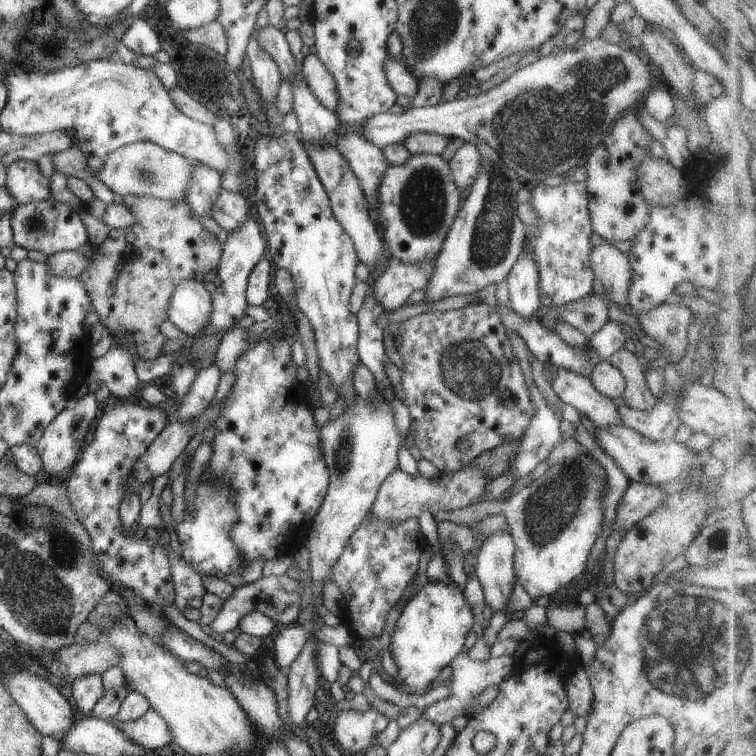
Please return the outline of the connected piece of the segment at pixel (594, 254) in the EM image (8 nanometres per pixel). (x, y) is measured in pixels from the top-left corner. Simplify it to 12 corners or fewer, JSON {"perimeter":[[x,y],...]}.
{"perimeter":[[605,241],[589,259],[595,278],[629,310],[634,277],[629,256]]}

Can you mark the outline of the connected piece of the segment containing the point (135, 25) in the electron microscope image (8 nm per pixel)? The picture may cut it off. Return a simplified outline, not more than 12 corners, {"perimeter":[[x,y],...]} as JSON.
{"perimeter":[[136,18],[120,40],[136,54],[162,46],[154,28]]}

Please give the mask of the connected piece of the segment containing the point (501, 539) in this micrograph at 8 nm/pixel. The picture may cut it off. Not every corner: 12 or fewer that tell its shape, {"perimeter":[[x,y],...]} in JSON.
{"perimeter":[[500,532],[474,559],[485,604],[504,610],[517,581],[513,536]]}

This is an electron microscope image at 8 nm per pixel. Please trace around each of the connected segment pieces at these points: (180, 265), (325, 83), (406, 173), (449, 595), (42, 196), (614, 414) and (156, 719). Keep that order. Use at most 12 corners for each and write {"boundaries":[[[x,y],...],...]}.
{"boundaries":[[[124,195],[78,278],[110,333],[162,355],[175,286],[223,244],[182,200]],[[304,57],[302,73],[317,99],[336,112],[335,80],[320,57]],[[413,154],[377,186],[390,258],[432,263],[466,198],[449,162]],[[429,581],[391,635],[402,694],[422,694],[467,650],[474,616],[455,583]],[[36,161],[12,162],[5,186],[19,204],[45,201],[50,181]],[[556,368],[550,382],[564,404],[596,429],[623,425],[590,377]],[[152,707],[140,718],[108,719],[136,744],[154,750],[173,741]]]}

